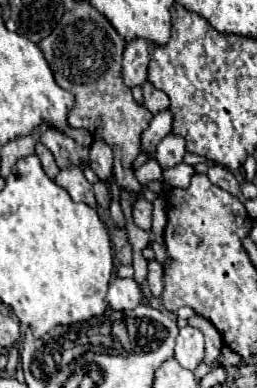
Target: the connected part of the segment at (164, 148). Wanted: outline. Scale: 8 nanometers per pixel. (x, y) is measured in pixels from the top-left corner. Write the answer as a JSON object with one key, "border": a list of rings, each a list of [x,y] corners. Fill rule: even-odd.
{"border":[[[169,133],[167,137],[163,137],[155,147],[155,159],[159,161],[161,167],[173,167],[181,163],[185,153],[187,153],[185,139],[175,133]]]}

